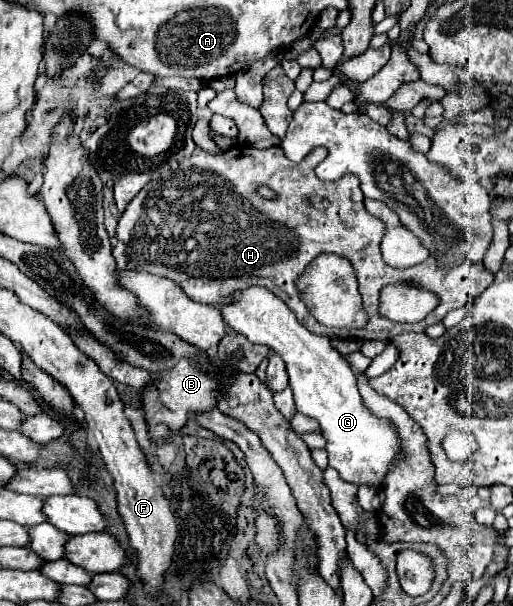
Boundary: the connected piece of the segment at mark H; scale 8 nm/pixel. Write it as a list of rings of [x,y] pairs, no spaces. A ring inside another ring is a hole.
[[[243,144],[215,156],[195,152],[185,158],[171,176],[151,180],[127,204],[115,232],[117,246],[113,248],[113,258],[117,270],[141,270],[165,276],[191,300],[201,304],[221,304],[233,290],[259,284],[287,302],[297,320],[313,334],[383,342],[393,340],[393,336],[403,332],[425,332],[427,326],[441,322],[449,310],[465,306],[493,282],[493,276],[481,262],[463,262],[449,270],[439,270],[433,258],[405,270],[387,266],[379,248],[385,226],[379,218],[367,212],[359,178],[347,174],[333,184],[319,180],[315,176],[315,166],[323,158],[325,148],[315,148],[295,164],[287,160],[279,146],[257,150]],[[259,184],[275,190],[277,200],[263,200],[257,196],[255,186]],[[309,196],[329,202],[329,206],[319,212],[321,216],[317,220],[311,220],[311,214],[315,212],[309,204]],[[319,252],[347,256],[347,260],[355,264],[363,310],[369,316],[365,328],[327,328],[319,324],[311,312],[307,312],[303,300],[299,300],[295,280],[305,272],[307,264],[319,256]],[[383,284],[423,286],[439,296],[439,304],[419,324],[391,324],[391,320],[379,316],[379,288],[383,288]]]

